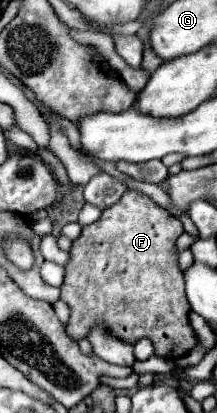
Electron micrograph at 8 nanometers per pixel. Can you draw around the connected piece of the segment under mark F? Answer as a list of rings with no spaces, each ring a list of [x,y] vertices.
[[[126,190],[126,194],[114,206],[106,208],[94,224],[84,226],[80,238],[72,242],[66,276],[60,286],[60,300],[70,308],[70,320],[66,324],[68,336],[72,340],[82,340],[92,328],[104,326],[114,338],[130,344],[136,344],[140,338],[150,338],[154,342],[156,356],[168,360],[178,360],[194,350],[198,346],[198,336],[188,320],[190,304],[184,294],[184,278],[180,276],[176,252],[176,240],[182,232],[182,222],[138,190]]]

